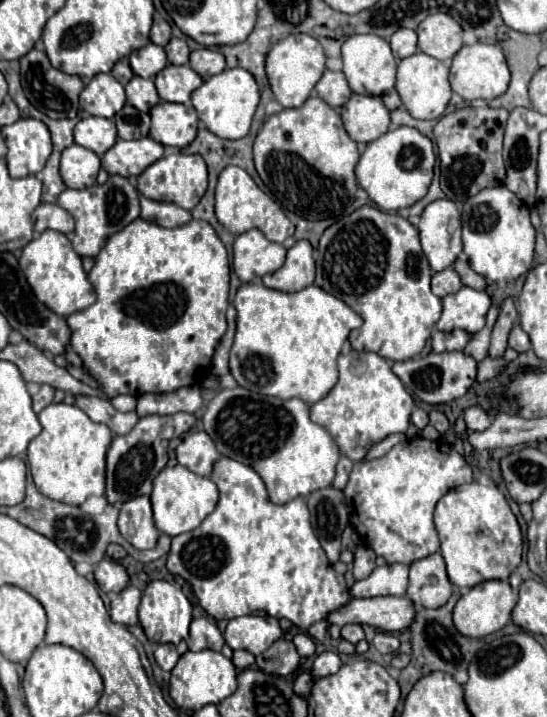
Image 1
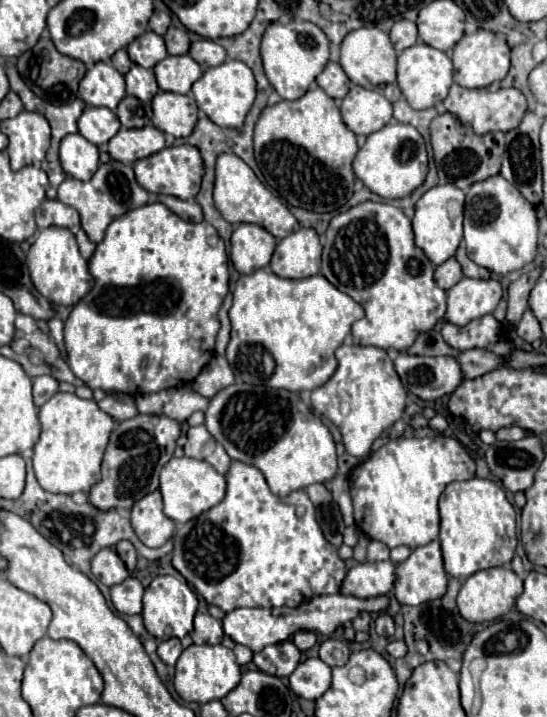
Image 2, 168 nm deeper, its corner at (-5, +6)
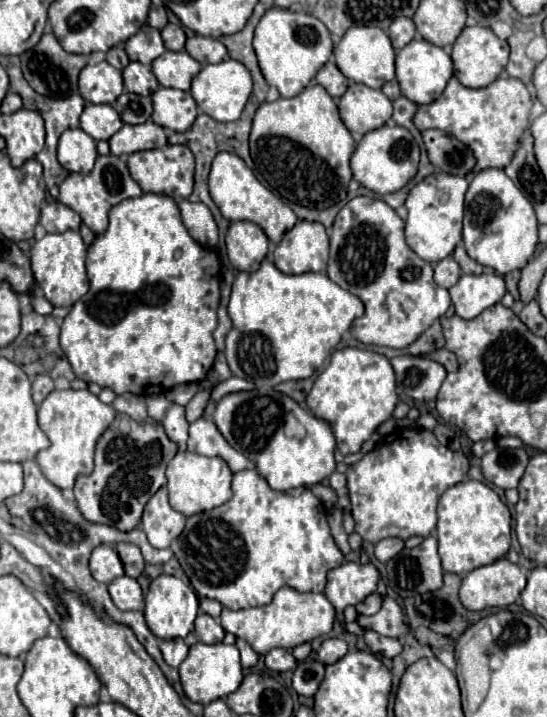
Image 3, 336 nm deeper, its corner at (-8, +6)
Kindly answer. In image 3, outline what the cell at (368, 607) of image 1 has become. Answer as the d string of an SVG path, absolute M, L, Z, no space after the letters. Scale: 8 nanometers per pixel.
M281 588L273 602L259 608L247 610L229 610L221 612L221 626L225 632L235 634L251 644L257 654L267 654L271 648L295 648L303 642L311 642L317 636L329 634L335 622L335 608L325 594L315 592L297 592L293 588Z

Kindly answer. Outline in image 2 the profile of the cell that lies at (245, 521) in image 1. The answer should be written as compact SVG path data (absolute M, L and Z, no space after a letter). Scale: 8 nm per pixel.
M234 460L228 474L226 474L226 496L224 500L202 512L198 518L180 524L178 532L174 534L174 552L172 552L172 566L188 580L194 590L208 602L224 612L232 612L236 608L278 608L278 606L298 606L310 596L316 594L336 594L340 592L342 580L346 576L344 560L338 556L338 548L332 546L318 522L316 522L316 508L310 502L306 490L290 492L288 496L280 498L270 492L264 474L244 462Z

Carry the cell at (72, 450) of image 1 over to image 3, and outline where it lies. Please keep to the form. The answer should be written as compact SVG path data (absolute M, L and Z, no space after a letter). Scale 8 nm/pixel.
M53 390L39 406L39 426L51 440L47 450L37 454L37 464L45 478L57 488L73 488L77 476L89 476L93 470L95 444L115 420L115 410L103 404L89 390Z

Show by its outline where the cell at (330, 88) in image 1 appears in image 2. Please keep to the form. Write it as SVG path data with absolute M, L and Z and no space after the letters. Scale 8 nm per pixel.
M328 62L326 68L316 76L316 84L334 100L342 100L348 94L350 80L336 62Z

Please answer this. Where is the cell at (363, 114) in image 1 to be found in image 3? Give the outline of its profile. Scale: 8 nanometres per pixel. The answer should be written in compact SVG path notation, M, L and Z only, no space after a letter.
M351 84L339 100L339 112L343 124L351 132L367 134L391 120L393 104L381 90L373 90L365 84Z

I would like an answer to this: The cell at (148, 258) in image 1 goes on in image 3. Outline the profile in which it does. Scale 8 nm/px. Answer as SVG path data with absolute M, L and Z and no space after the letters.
M143 194L139 198L131 198L131 200L123 200L123 204L117 204L115 208L111 208L109 212L109 226L105 230L103 236L95 236L93 244L87 250L87 276L89 276L89 292L87 296L79 298L71 312L65 316L63 324L61 324L61 348L65 352L65 356L71 362L71 368L75 372L77 378L85 380L85 382L95 382L101 388L109 388L115 394L125 394L125 392L133 392L133 394L141 394L141 396L149 396L149 394L161 394L171 390L177 384L185 384L185 382L195 382L195 380L203 380L215 360L217 348L213 342L213 330L217 328L217 306L219 306L219 282L221 282L221 260L215 248L203 248L197 240L193 240L185 228L185 224L181 222L179 216L179 208L177 202L169 196L159 196L159 194Z

